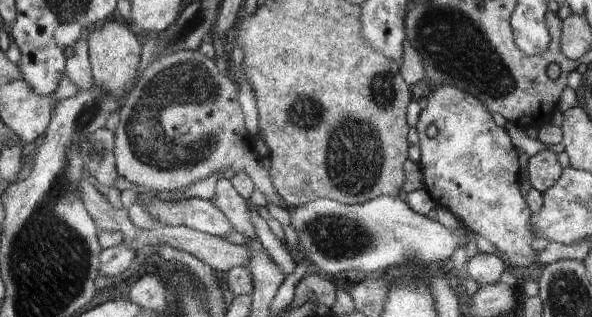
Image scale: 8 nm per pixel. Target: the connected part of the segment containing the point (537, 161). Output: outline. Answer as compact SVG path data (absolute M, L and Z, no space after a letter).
M548 148L531 157L526 168L530 185L542 195L559 182L563 172L558 154Z

